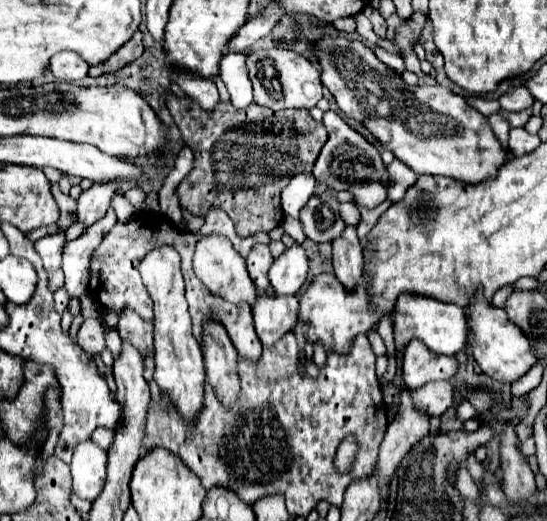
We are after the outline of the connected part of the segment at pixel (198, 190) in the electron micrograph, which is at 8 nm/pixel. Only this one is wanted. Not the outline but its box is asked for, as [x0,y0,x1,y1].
[167,94,327,238]

